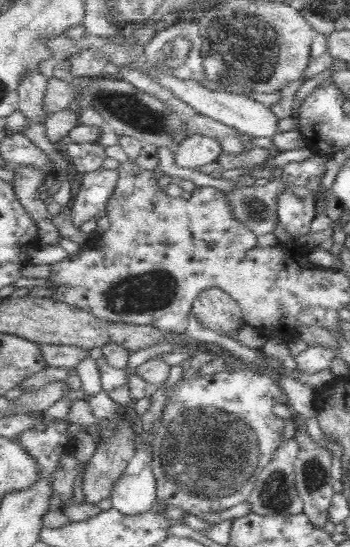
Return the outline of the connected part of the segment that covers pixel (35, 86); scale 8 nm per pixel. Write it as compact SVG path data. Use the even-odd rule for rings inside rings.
M28 71L18 87L19 109L32 123L45 123L48 112L44 110L44 99L48 88L48 78L40 71Z

